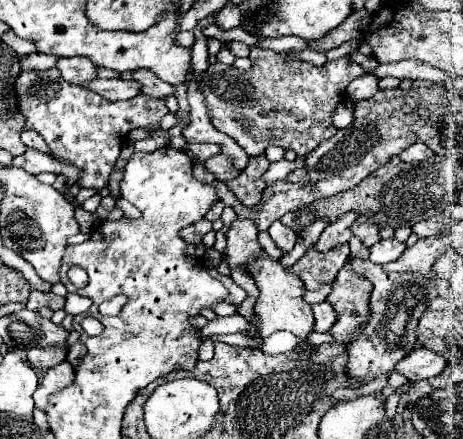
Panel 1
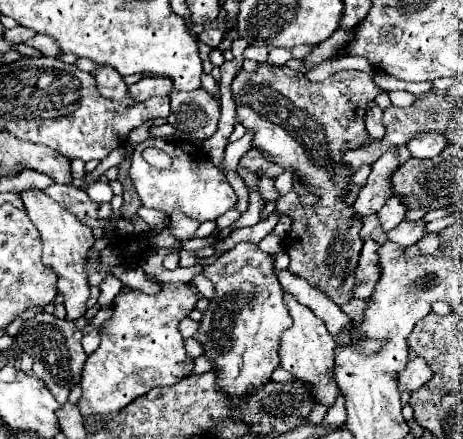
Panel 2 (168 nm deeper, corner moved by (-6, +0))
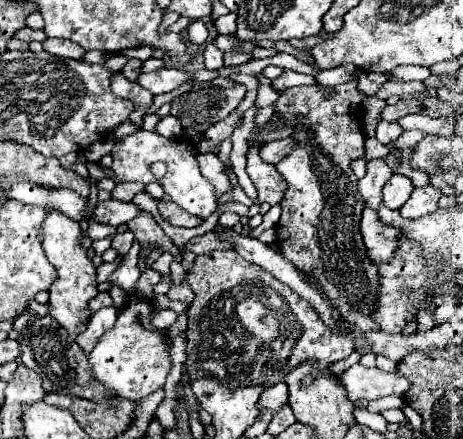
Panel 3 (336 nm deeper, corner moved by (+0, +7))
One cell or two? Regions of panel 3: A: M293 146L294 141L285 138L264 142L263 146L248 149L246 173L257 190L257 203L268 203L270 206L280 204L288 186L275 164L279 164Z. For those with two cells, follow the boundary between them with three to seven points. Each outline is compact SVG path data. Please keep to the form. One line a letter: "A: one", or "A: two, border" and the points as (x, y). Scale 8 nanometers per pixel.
A: two, border (260, 146), (258, 149), (260, 158), (264, 162), (274, 165)

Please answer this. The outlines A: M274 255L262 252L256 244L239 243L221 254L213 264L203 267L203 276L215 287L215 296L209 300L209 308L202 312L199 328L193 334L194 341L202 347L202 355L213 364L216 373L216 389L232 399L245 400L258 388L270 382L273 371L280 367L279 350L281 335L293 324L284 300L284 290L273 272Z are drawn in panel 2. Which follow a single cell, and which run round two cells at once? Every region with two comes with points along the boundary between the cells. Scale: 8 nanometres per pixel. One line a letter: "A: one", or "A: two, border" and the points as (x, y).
A: one

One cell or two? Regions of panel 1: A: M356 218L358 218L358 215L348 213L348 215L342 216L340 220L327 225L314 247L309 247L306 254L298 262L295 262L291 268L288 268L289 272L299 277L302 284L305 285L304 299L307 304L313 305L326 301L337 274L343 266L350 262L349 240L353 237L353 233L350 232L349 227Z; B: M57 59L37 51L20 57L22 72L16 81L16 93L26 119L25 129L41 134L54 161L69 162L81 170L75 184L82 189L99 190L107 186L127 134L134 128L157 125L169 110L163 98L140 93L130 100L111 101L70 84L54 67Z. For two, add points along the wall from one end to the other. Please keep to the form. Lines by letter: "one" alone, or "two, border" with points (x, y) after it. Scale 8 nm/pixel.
A: two, border (348, 243), (340, 243), (324, 252), (318, 251), (313, 247)
B: two, border (53, 67), (38, 71), (22, 70)

